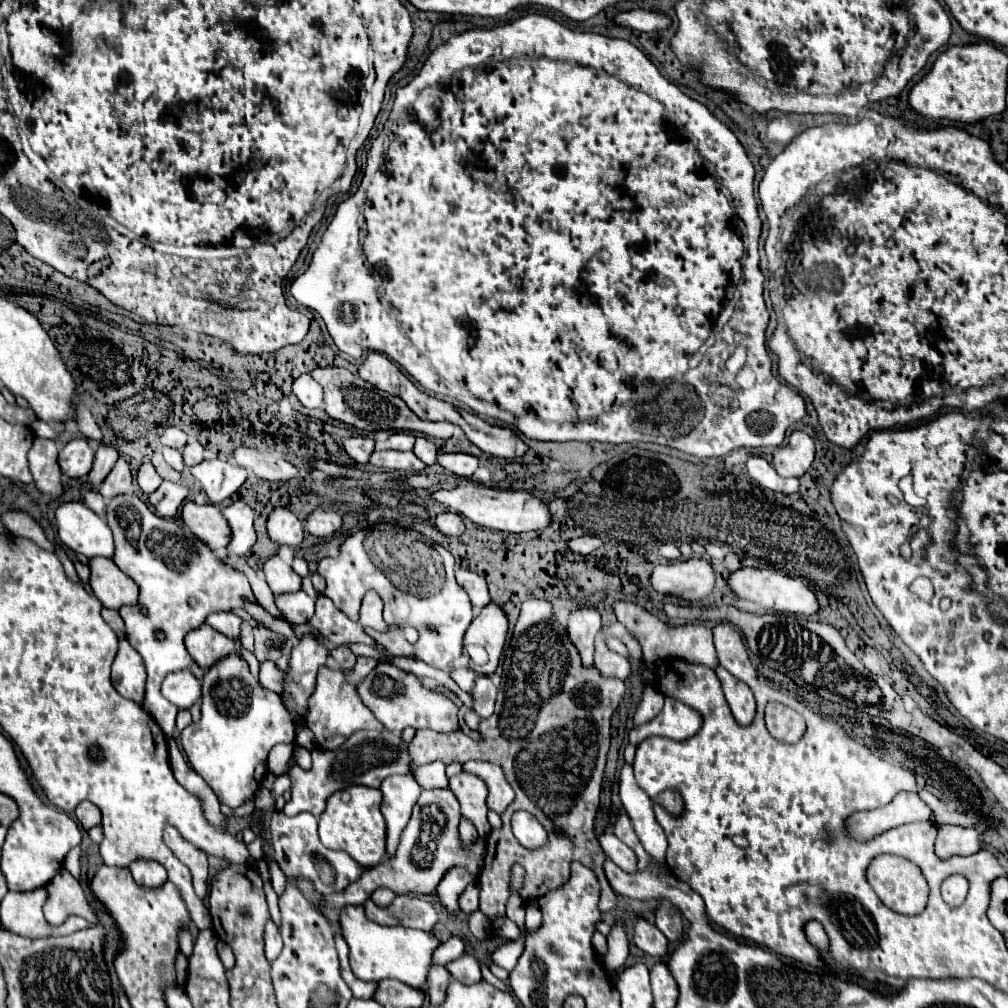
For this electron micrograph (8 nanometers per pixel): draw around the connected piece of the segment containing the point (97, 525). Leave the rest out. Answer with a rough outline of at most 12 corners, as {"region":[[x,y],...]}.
{"region":[[61,503],[57,535],[89,559],[115,553],[109,525],[83,503]]}

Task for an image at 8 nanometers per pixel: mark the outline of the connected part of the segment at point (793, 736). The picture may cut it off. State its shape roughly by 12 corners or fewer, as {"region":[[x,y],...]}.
{"region":[[781,703],[767,705],[769,733],[783,743],[799,741],[803,717]]}

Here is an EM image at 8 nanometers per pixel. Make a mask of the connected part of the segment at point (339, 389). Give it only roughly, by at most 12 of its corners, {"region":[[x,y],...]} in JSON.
{"region":[[341,367],[311,373],[327,415],[449,439],[453,423],[419,419],[399,397]]}

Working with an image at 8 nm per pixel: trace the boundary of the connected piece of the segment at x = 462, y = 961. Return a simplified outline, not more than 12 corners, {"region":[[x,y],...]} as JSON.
{"region":[[473,955],[451,961],[447,971],[465,985],[483,981]]}

